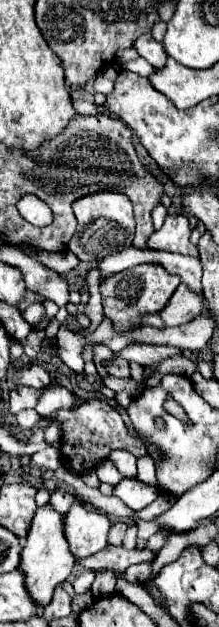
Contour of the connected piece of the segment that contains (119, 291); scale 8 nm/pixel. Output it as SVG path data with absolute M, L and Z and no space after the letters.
M137 265L135 269L117 273L117 275L109 277L107 281L103 281L103 285L101 285L105 317L113 323L113 329L117 333L135 329L141 325L143 315L161 313L161 309L165 309L165 305L169 303L169 299L175 293L179 283L181 283L181 279L177 275L167 273L161 265Z

